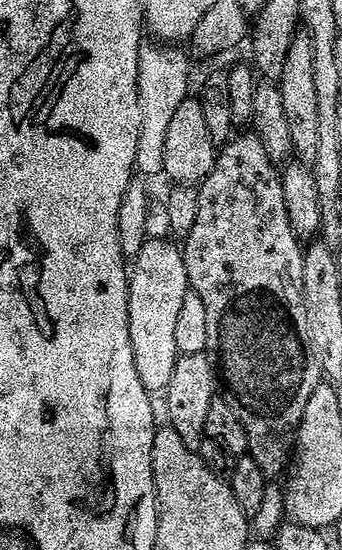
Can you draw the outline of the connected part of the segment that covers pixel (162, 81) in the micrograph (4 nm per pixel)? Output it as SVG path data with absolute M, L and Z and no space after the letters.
M143 44L140 51L140 59L138 60L138 98L140 99L140 107L142 108L142 134L140 135L140 143L138 144L138 163L137 172L143 178L162 177L166 167L166 144L168 143L168 127L172 123L172 118L176 115L176 110L180 107L180 103L188 100L186 93L190 89L190 65L187 54L182 54L178 47L159 47L157 44Z

